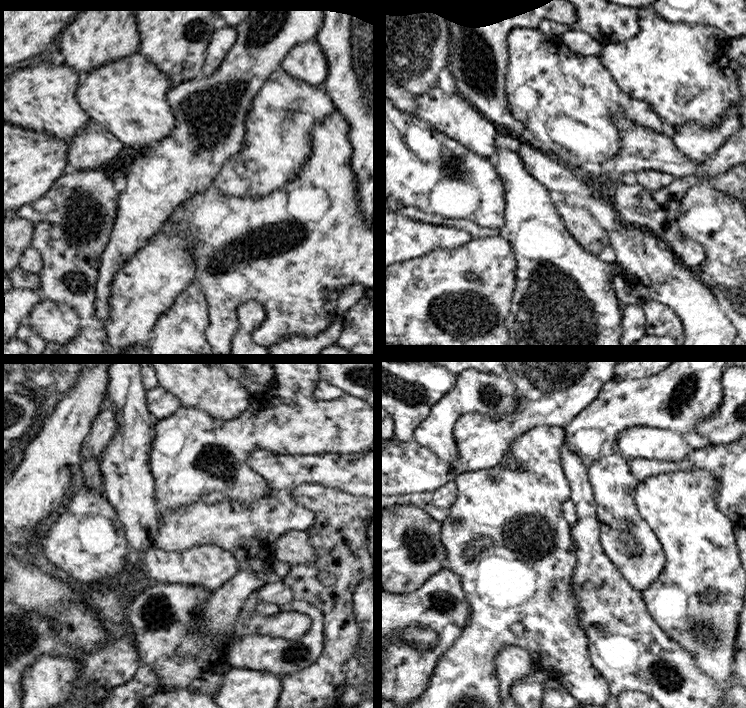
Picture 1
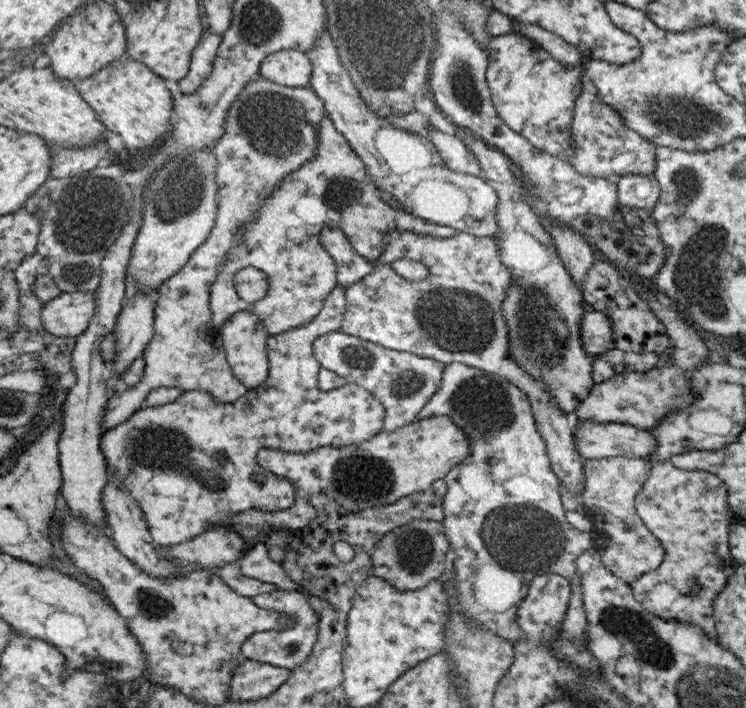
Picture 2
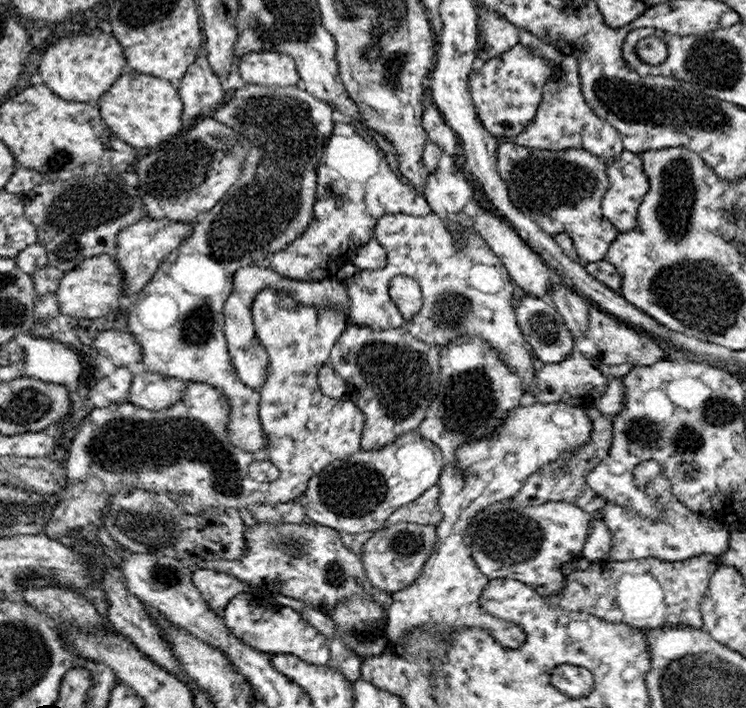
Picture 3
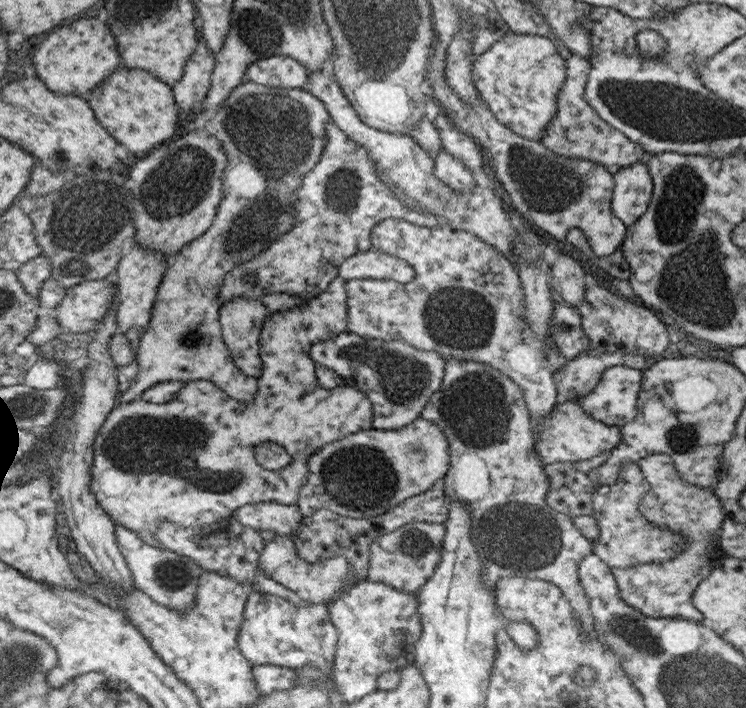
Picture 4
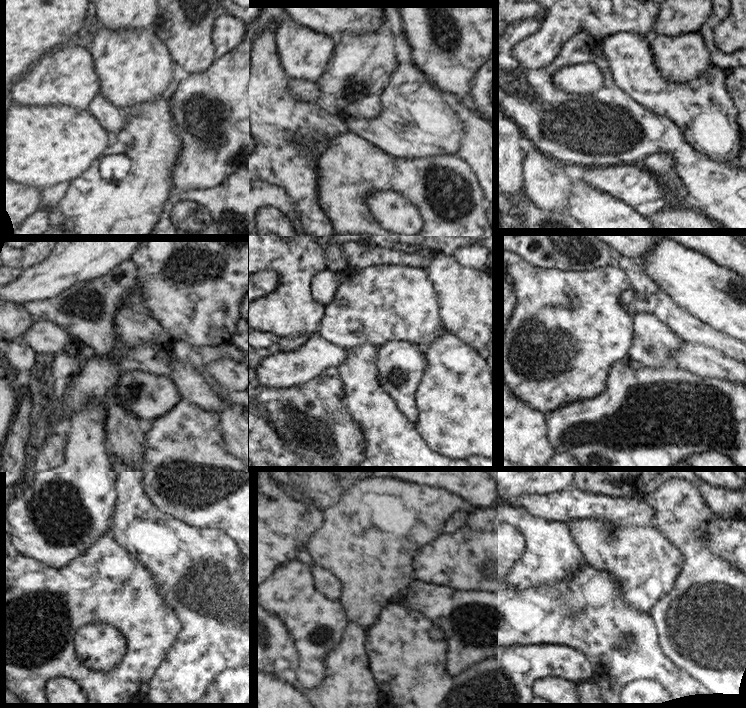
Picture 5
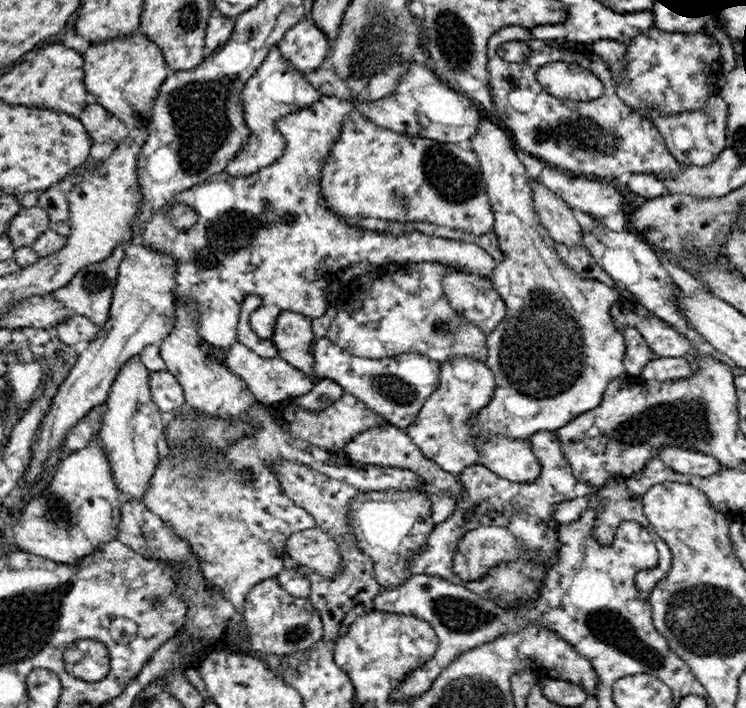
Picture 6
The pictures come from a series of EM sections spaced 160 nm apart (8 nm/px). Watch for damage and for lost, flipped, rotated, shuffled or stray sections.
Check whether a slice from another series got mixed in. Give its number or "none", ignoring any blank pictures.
none

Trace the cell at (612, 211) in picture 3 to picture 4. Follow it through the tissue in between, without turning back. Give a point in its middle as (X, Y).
(634, 194)

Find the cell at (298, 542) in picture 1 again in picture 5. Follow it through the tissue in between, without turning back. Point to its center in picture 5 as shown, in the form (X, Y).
(369, 543)

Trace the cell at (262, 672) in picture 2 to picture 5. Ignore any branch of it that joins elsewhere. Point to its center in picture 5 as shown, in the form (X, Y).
(267, 704)

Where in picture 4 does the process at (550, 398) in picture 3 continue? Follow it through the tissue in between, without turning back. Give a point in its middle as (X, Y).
(576, 380)

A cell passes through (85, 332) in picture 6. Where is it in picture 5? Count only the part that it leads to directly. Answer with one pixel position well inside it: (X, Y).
(45, 336)

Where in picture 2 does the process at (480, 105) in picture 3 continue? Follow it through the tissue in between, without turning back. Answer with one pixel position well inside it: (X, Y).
(536, 95)

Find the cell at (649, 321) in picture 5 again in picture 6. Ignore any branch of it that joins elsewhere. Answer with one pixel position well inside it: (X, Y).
(638, 355)

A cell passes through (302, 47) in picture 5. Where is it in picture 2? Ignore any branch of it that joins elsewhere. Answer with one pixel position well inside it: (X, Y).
(290, 68)

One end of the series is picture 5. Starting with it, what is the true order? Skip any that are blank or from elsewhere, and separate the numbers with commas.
5, 6, 1, 2, 4, 3

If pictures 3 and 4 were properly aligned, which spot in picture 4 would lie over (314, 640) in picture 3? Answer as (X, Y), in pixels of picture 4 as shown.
(319, 648)

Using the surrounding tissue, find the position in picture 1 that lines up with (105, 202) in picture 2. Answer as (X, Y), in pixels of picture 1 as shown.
(100, 207)

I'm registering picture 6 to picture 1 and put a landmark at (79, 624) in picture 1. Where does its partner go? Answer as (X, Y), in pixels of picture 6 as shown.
(73, 617)

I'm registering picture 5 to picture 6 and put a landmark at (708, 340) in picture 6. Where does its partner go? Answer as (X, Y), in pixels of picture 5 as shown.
(708, 319)

